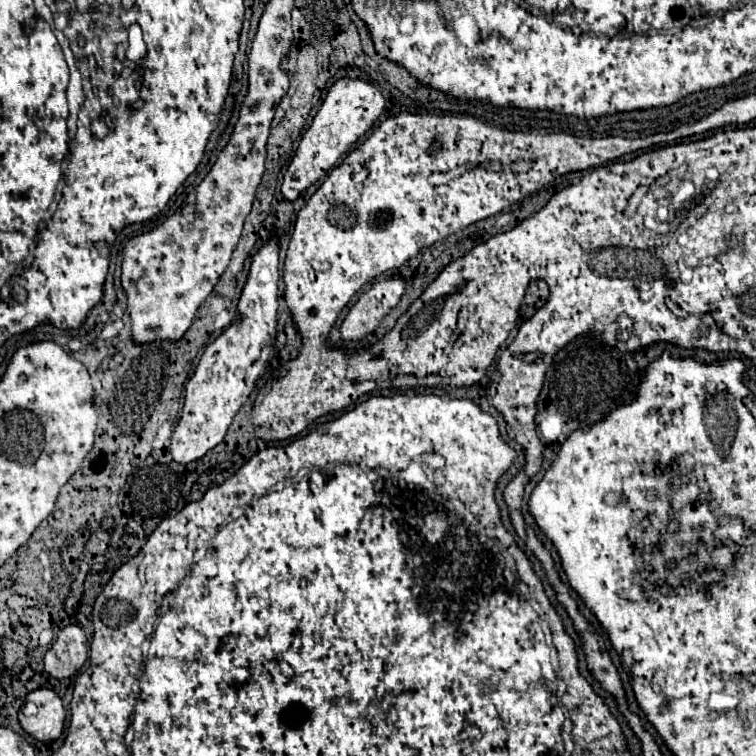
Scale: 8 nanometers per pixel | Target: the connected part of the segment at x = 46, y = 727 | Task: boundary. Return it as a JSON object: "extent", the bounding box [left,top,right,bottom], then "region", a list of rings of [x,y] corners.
{"extent":[18,689,66,743],"region":[[[36,689],[36,691],[30,691],[26,699],[38,705],[38,713],[34,717],[26,717],[19,712],[18,719],[22,729],[44,743],[58,739],[64,729],[66,710],[62,699],[56,695],[56,691]]]}

